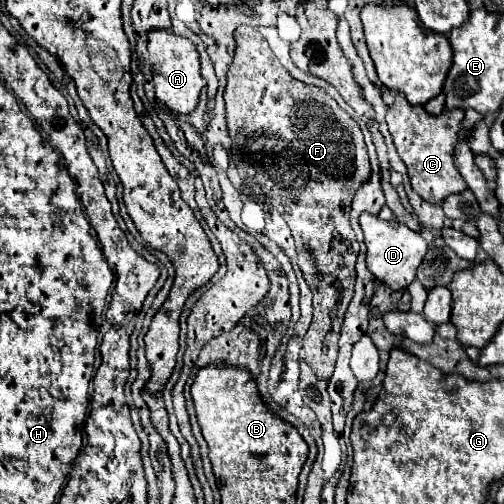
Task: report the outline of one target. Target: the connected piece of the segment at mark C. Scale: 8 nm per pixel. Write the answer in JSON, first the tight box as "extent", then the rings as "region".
{"extent":[386,94,467,204],"region":[[[394,94],[394,104],[388,106],[386,122],[394,138],[396,150],[408,168],[412,188],[430,204],[440,204],[444,196],[456,194],[467,188],[464,178],[454,166],[454,146],[458,142],[458,132],[462,128],[464,110],[442,112],[440,116],[428,114],[424,106],[412,106],[406,102],[404,94]]]}

